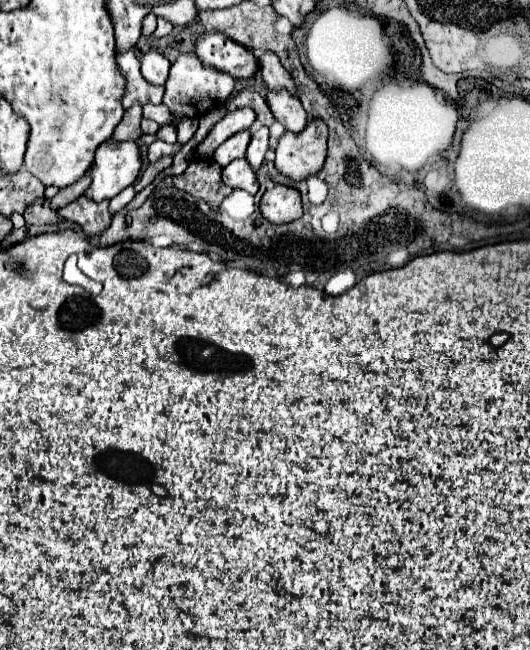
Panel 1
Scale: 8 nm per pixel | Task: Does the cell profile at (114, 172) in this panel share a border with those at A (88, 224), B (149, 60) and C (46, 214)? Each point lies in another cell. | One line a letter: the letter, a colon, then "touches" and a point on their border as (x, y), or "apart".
A: touches (94, 199)
B: apart
C: apart

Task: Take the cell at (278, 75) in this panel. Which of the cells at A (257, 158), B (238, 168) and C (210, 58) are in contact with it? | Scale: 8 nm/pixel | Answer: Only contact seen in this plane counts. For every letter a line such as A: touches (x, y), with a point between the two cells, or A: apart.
A: apart
B: apart
C: touches (258, 64)

